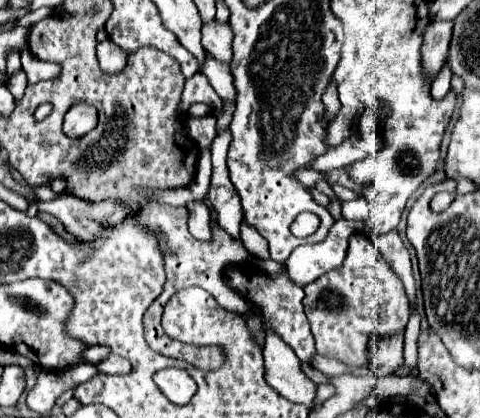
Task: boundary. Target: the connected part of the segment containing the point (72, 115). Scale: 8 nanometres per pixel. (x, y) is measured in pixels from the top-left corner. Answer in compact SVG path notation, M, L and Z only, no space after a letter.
M85 103L77 104L65 113L63 133L69 137L83 137L94 129L97 123L98 112L95 107Z

